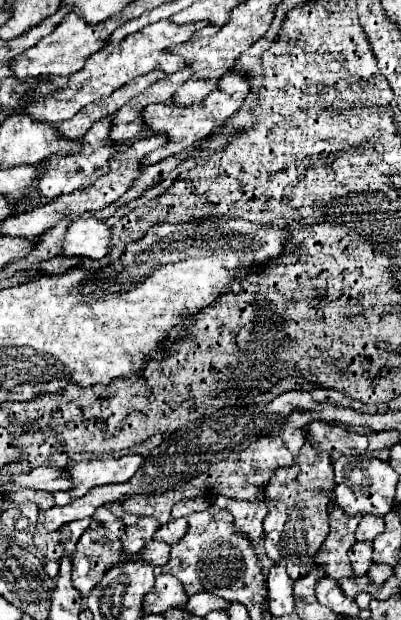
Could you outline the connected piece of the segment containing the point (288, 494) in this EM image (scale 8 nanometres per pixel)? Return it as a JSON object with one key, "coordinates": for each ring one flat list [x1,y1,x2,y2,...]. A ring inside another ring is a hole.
{"coordinates":[[308,443,300,449,300,455,296,457,294,465,288,469,276,469,270,483,266,485,266,507,268,507,268,513,264,517,266,553,274,563,280,563,282,559,286,561,288,575,292,581,298,581,298,579,306,577,312,569,316,569,316,553,322,547,322,543,330,531,328,513,326,513,328,497,320,495,320,489,332,491,332,485,334,485,334,471,332,471,330,455,328,453,316,453,316,449,312,449,312,445,308,445]]}

